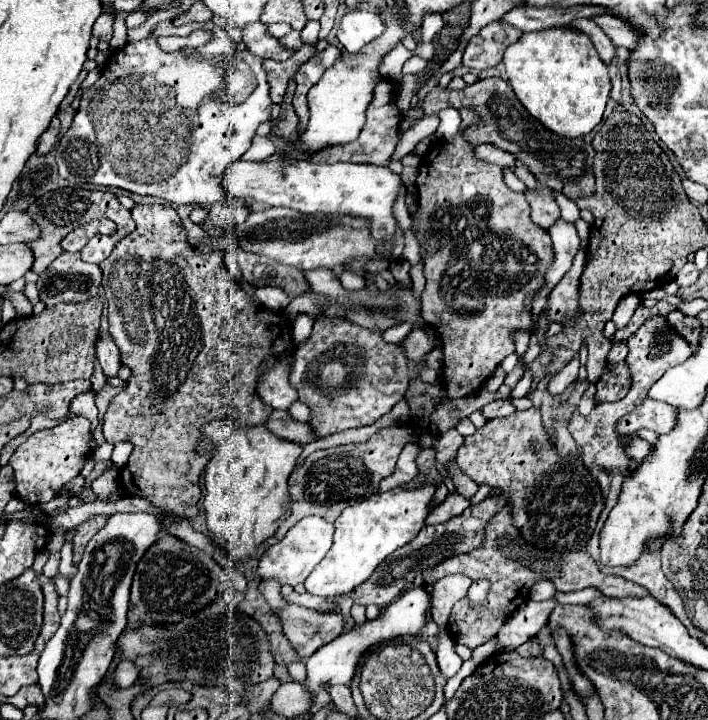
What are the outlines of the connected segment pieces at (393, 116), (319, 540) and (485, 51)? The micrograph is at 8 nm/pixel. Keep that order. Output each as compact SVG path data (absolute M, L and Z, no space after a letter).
M378 78L376 88L374 88L374 98L366 110L366 126L362 128L360 136L354 142L348 144L336 144L336 146L326 146L322 150L310 152L306 160L314 164L336 164L336 162L362 162L362 164L378 164L378 166L388 166L392 160L392 154L396 150L396 144L400 140L398 128L402 120L402 112L396 106L396 90L398 86L390 78Z
M318 516L302 518L286 532L286 536L280 542L272 544L262 554L258 562L258 574L262 580L278 580L280 584L296 586L306 580L306 576L314 570L314 566L326 556L330 546L332 546L332 524Z
M492 22L484 26L476 36L470 38L462 64L474 70L486 70L496 66L502 60L506 46L516 42L522 36L520 30L504 22Z

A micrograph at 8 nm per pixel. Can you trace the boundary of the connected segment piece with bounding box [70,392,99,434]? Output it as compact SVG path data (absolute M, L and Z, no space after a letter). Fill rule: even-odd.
M86 392L86 394L80 394L78 398L74 398L72 404L70 404L70 412L88 418L91 422L91 432L94 434L99 424L98 410L96 404L94 404L94 392Z

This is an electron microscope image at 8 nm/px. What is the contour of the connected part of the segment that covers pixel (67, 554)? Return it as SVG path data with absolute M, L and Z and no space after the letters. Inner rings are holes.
M72 544L62 546L62 562L60 562L60 576L72 580L76 576L76 566L72 564Z

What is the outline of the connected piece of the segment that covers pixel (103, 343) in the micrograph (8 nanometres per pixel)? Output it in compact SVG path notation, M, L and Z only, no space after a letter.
M98 328L96 332L96 358L106 376L114 376L120 370L120 348L114 344L112 336Z

